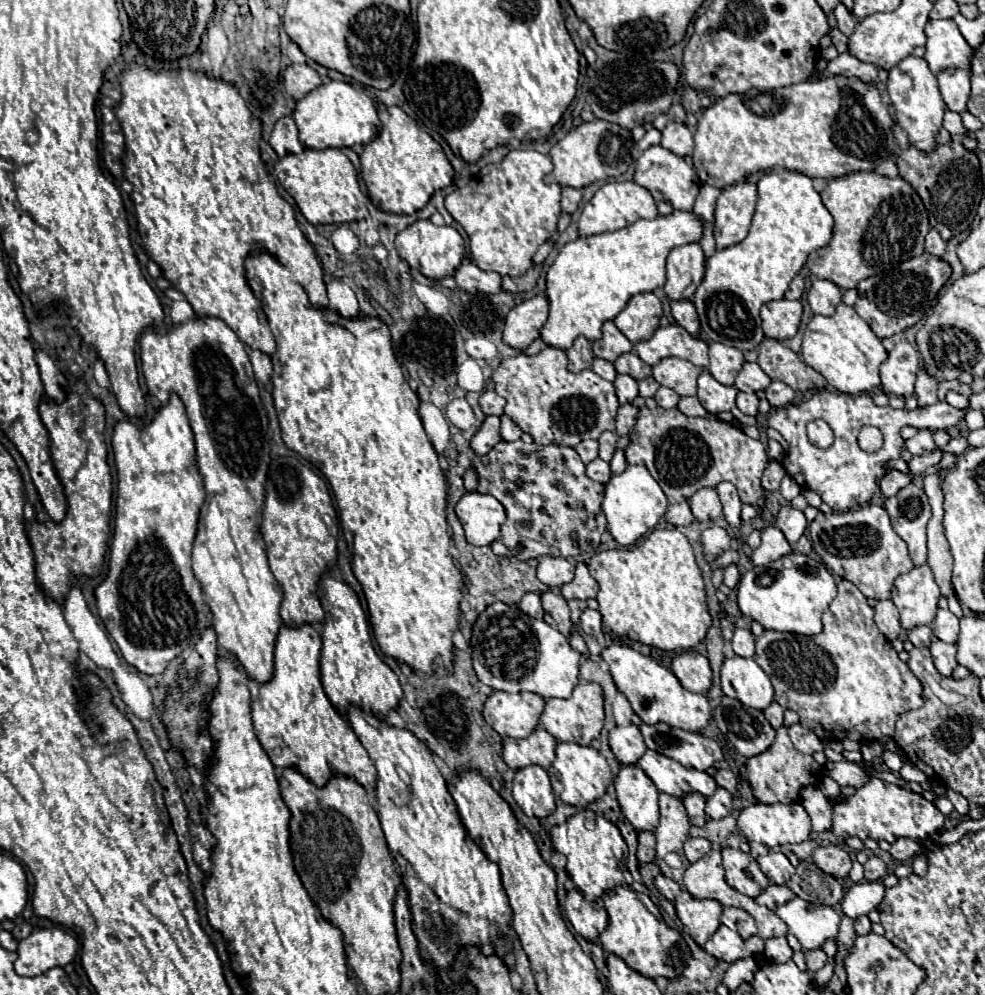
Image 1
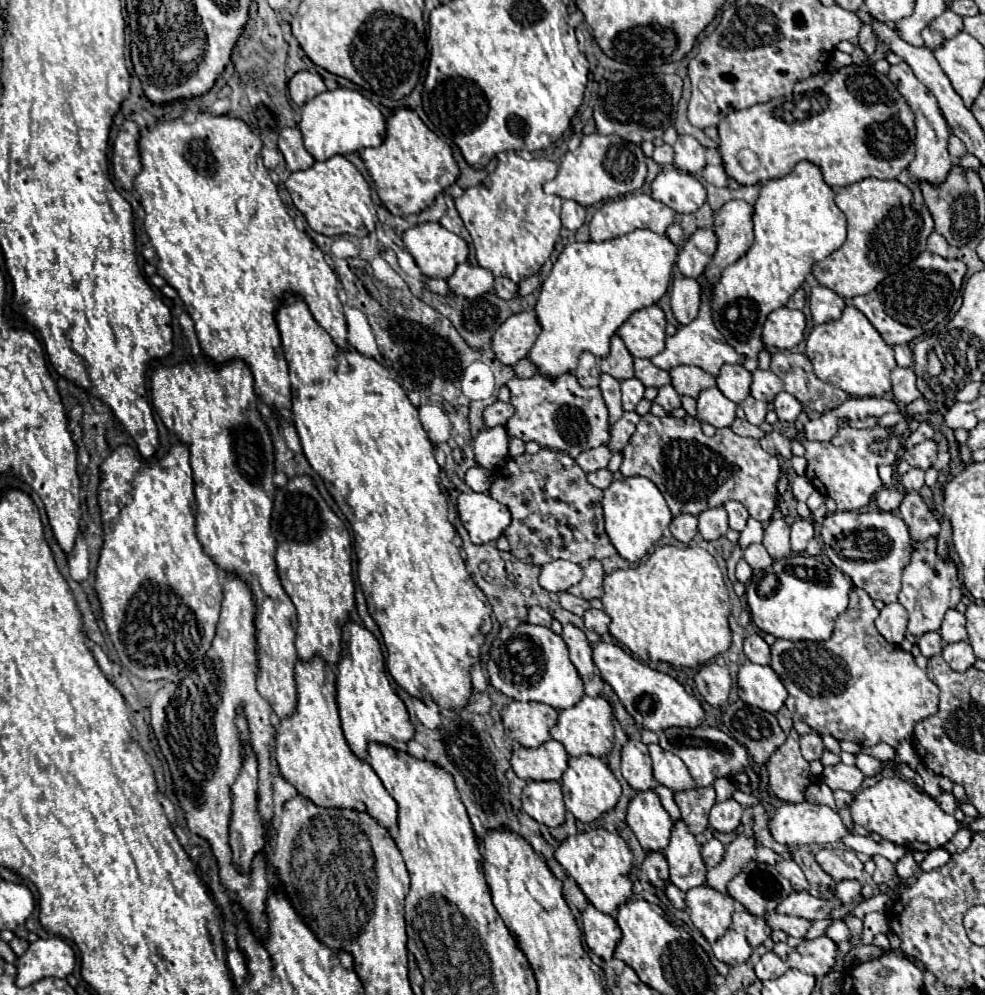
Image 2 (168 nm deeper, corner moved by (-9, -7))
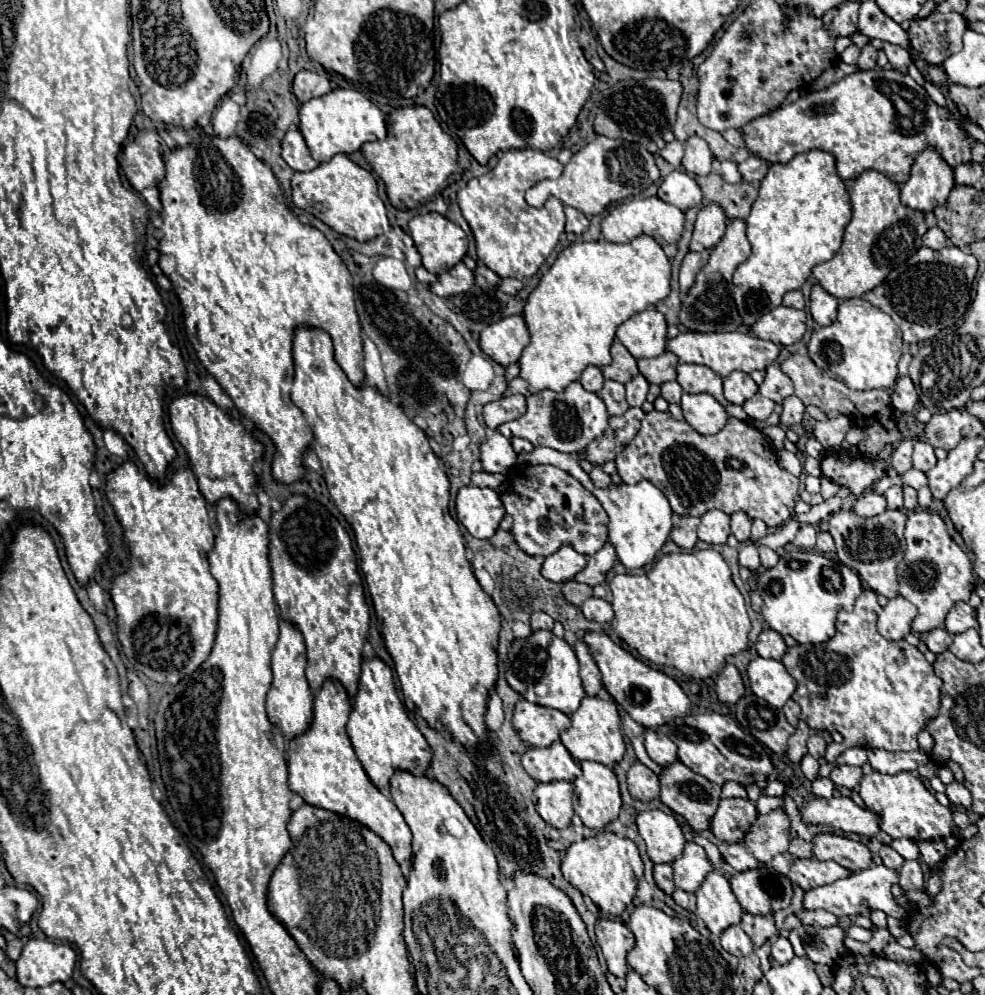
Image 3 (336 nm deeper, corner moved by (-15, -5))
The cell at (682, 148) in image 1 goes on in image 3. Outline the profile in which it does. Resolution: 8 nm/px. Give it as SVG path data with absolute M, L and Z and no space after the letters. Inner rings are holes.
M690 137L686 143L686 153L682 157L682 167L690 175L708 175L712 167L712 153L708 149L708 143L700 137Z

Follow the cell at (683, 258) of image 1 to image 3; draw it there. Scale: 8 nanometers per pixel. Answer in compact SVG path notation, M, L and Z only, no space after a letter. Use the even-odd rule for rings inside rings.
M708 203L698 211L698 217L694 221L694 235L690 249L692 251L704 251L720 243L726 229L726 213L718 203Z

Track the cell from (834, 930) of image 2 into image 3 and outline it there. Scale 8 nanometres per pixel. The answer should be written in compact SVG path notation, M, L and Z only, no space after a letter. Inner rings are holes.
M850 925L850 929L846 931L846 935L852 937L852 939L856 939L856 941L862 941L862 943L866 943L866 941L872 939L872 931L870 929L862 929L862 927L856 927L856 925Z

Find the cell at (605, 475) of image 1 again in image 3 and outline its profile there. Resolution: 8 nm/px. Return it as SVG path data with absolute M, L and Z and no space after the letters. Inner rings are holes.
M592 467L590 479L592 479L592 483L594 483L596 487L600 487L600 489L606 489L606 487L610 485L610 475L606 475L606 473L602 471L602 467Z

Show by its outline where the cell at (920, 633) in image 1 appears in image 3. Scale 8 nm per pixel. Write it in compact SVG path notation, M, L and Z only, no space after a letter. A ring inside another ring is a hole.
M936 627L926 635L926 645L932 653L944 653L952 645L952 635L944 627Z

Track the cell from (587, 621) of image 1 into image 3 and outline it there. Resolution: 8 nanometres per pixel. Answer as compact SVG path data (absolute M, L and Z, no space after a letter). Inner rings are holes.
M590 597L582 603L582 613L590 619L590 621L598 621L598 623L606 623L612 621L614 611L612 605L606 599L598 599L598 597Z

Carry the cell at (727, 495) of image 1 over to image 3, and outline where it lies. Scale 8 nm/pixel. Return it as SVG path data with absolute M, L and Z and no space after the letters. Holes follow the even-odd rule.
M734 513L732 521L730 521L730 527L732 527L732 535L740 543L750 541L750 519L746 517L746 513Z

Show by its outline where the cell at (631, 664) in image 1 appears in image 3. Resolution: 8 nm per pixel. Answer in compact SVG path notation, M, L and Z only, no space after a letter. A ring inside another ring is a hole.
M584 633L582 641L588 645L592 659L596 661L598 669L602 671L602 683L612 695L614 701L640 725L646 729L656 729L664 723L674 721L676 717L682 717L690 709L690 701L680 689L680 685L664 675L658 669L648 667L640 659L634 659L628 651L624 651L620 645L616 645L606 633Z

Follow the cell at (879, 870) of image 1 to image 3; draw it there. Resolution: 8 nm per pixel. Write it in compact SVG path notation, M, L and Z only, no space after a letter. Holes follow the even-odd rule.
M884 845L884 847L880 849L880 857L882 857L884 865L888 865L888 867L892 867L892 869L896 869L896 871L904 865L904 857L902 857L900 853L896 853L890 845Z

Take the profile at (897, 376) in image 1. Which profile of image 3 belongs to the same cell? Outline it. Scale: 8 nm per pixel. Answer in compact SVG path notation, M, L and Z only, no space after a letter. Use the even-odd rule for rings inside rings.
M902 377L896 383L896 389L892 391L892 405L900 413L912 413L918 403L918 393L910 381L910 377Z

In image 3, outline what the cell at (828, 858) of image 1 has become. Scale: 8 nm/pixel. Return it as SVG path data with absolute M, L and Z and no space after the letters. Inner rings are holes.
M834 833L816 835L812 839L812 851L818 861L836 861L842 867L852 869L852 873L872 865L872 853L864 843Z

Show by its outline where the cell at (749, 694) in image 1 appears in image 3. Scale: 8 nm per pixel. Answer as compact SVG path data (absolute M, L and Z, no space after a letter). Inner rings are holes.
M754 657L748 665L750 687L756 697L764 699L772 707L784 707L796 689L796 681L786 671L782 661Z

